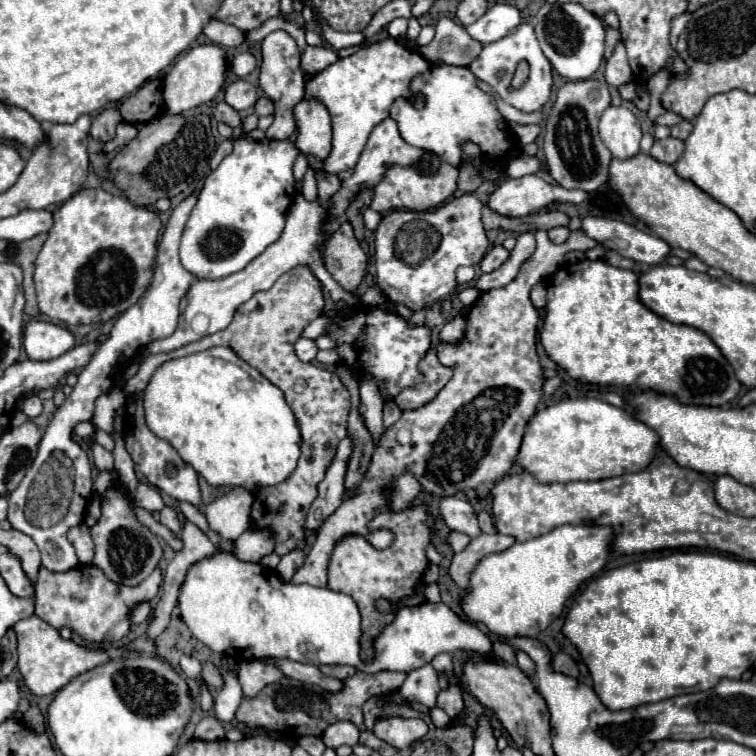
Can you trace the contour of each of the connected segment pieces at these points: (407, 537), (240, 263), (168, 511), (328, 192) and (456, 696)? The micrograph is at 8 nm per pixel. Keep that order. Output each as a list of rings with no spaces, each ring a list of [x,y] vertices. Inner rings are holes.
[[[418,503],[414,509],[404,509],[400,513],[392,513],[388,507],[368,523],[370,531],[390,529],[394,533],[394,543],[388,549],[376,549],[366,541],[366,537],[350,535],[350,537],[342,539],[342,541],[350,541],[350,543],[346,543],[346,547],[342,549],[342,541],[340,541],[332,553],[330,569],[328,569],[328,587],[332,591],[350,595],[358,603],[358,609],[362,613],[362,631],[364,631],[364,637],[362,637],[364,651],[362,653],[368,659],[374,657],[372,639],[388,623],[392,623],[392,619],[396,617],[400,599],[406,595],[412,595],[414,587],[422,581],[422,573],[428,565],[424,551],[426,551],[426,545],[430,543],[430,535],[432,535],[430,525],[432,525],[432,517],[422,503]],[[378,599],[388,599],[392,605],[392,611],[380,613],[376,609]]]
[[[240,137],[240,139],[234,139],[232,143],[234,143],[234,151],[232,151],[230,155],[226,155],[224,161],[218,165],[218,169],[214,169],[214,171],[206,177],[204,187],[202,187],[202,191],[200,191],[200,195],[198,195],[198,203],[196,203],[196,207],[192,209],[190,219],[188,219],[188,223],[186,223],[186,229],[184,229],[184,233],[182,233],[182,241],[180,241],[180,261],[182,261],[184,269],[190,271],[196,279],[222,279],[224,275],[232,275],[232,273],[236,273],[236,271],[242,271],[246,263],[250,263],[252,259],[256,259],[256,255],[260,255],[266,247],[270,247],[270,245],[282,235],[282,231],[284,231],[286,211],[288,211],[288,207],[290,207],[290,203],[292,203],[292,199],[294,199],[294,193],[296,193],[296,189],[294,189],[292,165],[294,165],[294,159],[296,159],[296,155],[298,155],[298,149],[294,147],[292,141],[270,141],[270,139],[266,139],[266,141],[250,141],[250,139],[246,139],[246,137]]]
[[[164,507],[160,511],[160,523],[166,525],[174,535],[180,535],[180,529],[182,529],[182,523],[178,519],[178,513],[172,509],[172,507]]]
[[[316,173],[318,179],[318,201],[328,207],[330,197],[336,195],[336,191],[342,187],[342,181],[336,175],[326,175],[326,173]]]
[[[450,683],[448,689],[440,691],[436,705],[438,705],[440,709],[444,709],[450,717],[456,717],[456,715],[462,711],[462,691],[458,689],[458,685]]]

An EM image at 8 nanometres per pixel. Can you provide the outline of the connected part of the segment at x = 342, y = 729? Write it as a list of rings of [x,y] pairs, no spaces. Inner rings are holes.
[[[352,721],[332,723],[322,735],[324,745],[332,747],[332,749],[336,749],[338,745],[350,745],[352,747],[358,743],[358,739],[360,739],[360,731]]]

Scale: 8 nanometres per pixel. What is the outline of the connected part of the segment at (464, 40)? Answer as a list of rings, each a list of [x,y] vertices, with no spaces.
[[[440,17],[434,39],[428,45],[418,47],[418,51],[430,63],[466,67],[482,51],[482,45],[474,41],[462,25],[456,25],[450,17]]]

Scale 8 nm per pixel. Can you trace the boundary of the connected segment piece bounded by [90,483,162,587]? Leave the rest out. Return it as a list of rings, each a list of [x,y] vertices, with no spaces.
[[[118,483],[112,485],[104,493],[104,497],[106,497],[106,503],[102,505],[102,517],[90,529],[94,545],[96,545],[94,565],[100,567],[108,575],[108,579],[112,579],[114,583],[134,587],[134,585],[142,583],[154,571],[154,567],[158,565],[158,561],[162,557],[162,547],[158,543],[158,537],[154,533],[150,533],[134,517],[132,509],[128,505],[128,499]]]

